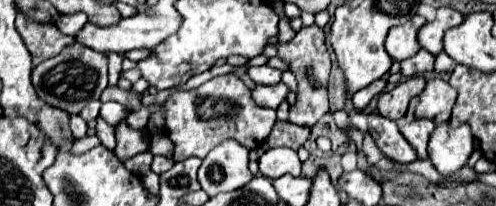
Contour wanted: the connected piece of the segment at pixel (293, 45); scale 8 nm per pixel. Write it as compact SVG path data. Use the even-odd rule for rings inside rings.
M319 26L301 28L289 44L279 46L279 58L291 66L291 72L297 76L297 82L299 82L299 90L297 90L299 98L297 98L297 106L293 106L289 110L289 122L293 122L297 126L313 128L319 122L319 118L329 112L327 78L329 78L329 70L331 70L331 60L329 60L329 52L325 46L323 30ZM323 90L325 90L325 98L321 98Z

